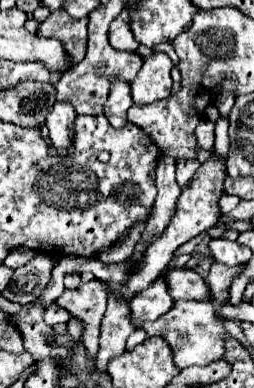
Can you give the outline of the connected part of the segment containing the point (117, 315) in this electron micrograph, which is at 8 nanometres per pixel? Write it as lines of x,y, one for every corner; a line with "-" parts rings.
112,294
108,298
108,310
100,334
100,350
96,356
100,370
106,370
110,358
116,358
126,350
126,340
132,332
134,328
128,324
128,300
120,300

